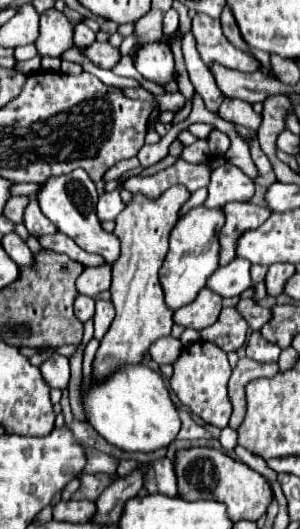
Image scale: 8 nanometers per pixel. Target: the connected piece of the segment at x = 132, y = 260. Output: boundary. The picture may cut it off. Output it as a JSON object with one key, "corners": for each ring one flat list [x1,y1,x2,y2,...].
{"corners":[[174,185,150,201,150,197,142,197,142,193,132,193,132,199,126,203,124,211,116,217,114,235,122,241,122,257,112,265,112,303,116,307,116,319,100,347,96,351,92,363,92,375,96,381,108,377,120,367,138,365,142,357,148,353,150,345,170,335,172,329,172,311,166,305,162,285,158,281,158,271,168,253,168,235,170,229,178,221,178,213,182,205,190,199,190,191,182,185]]}

